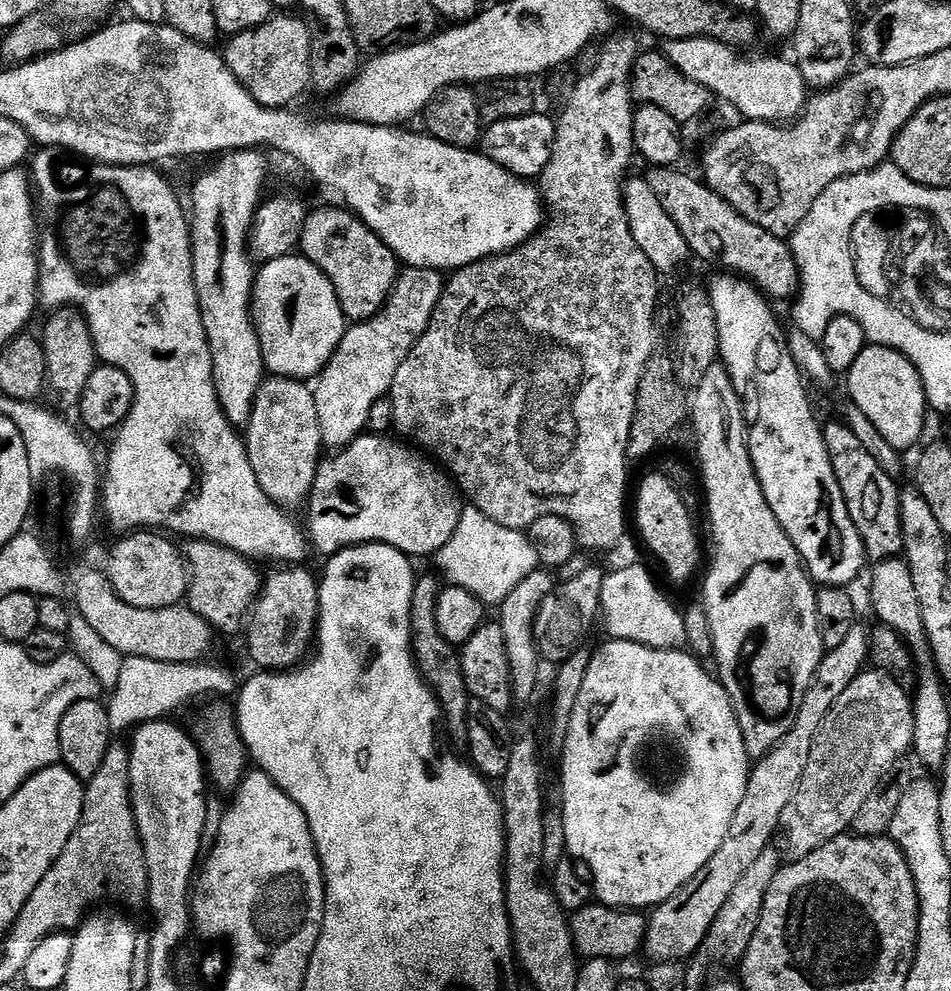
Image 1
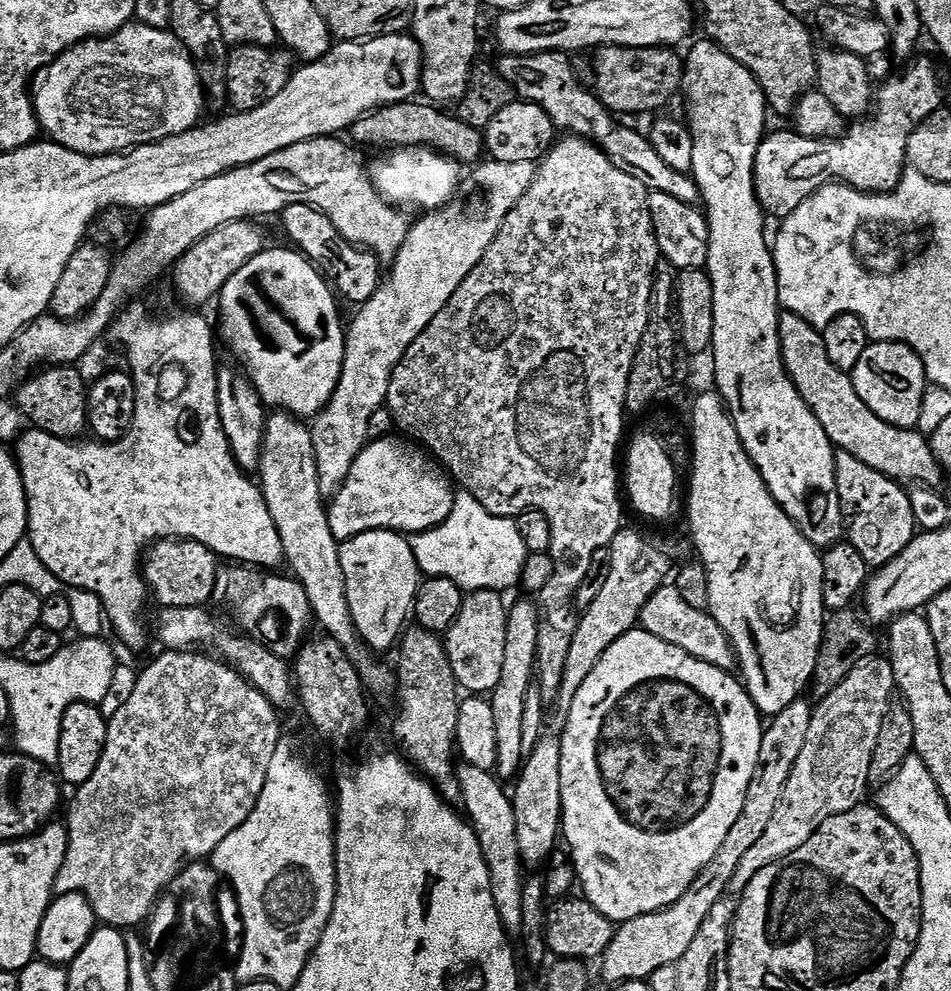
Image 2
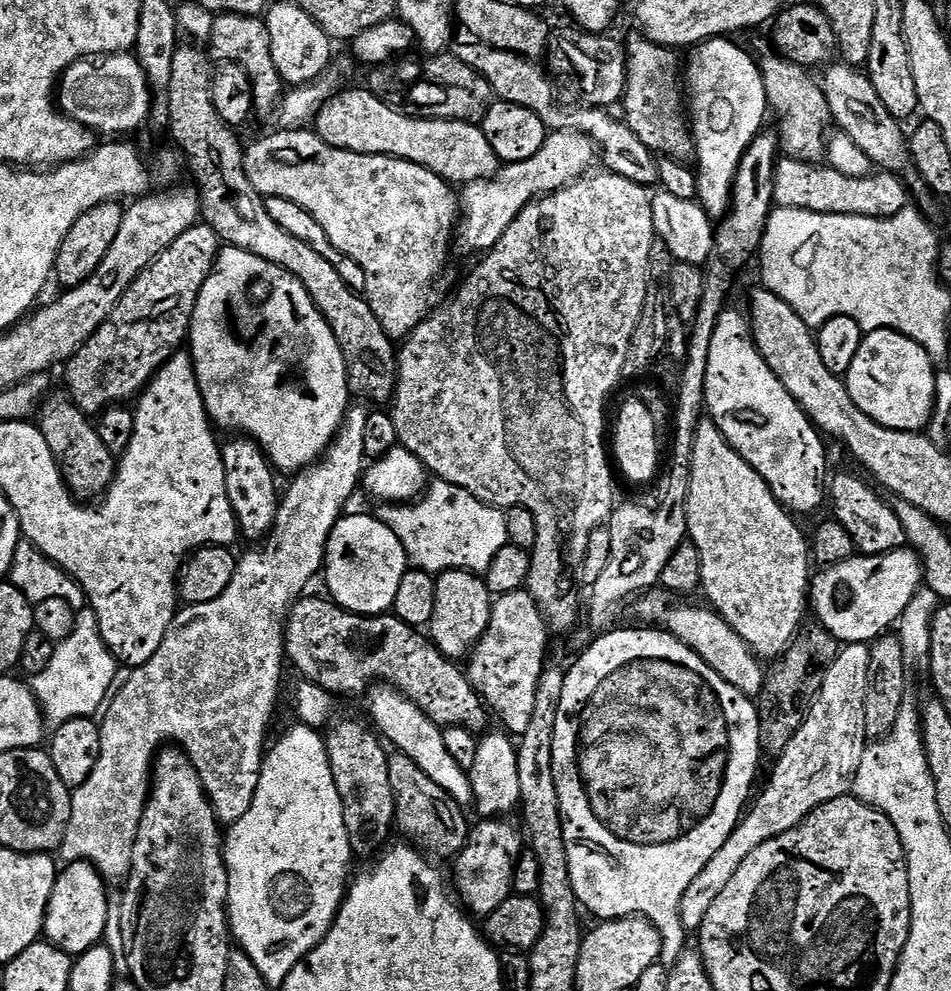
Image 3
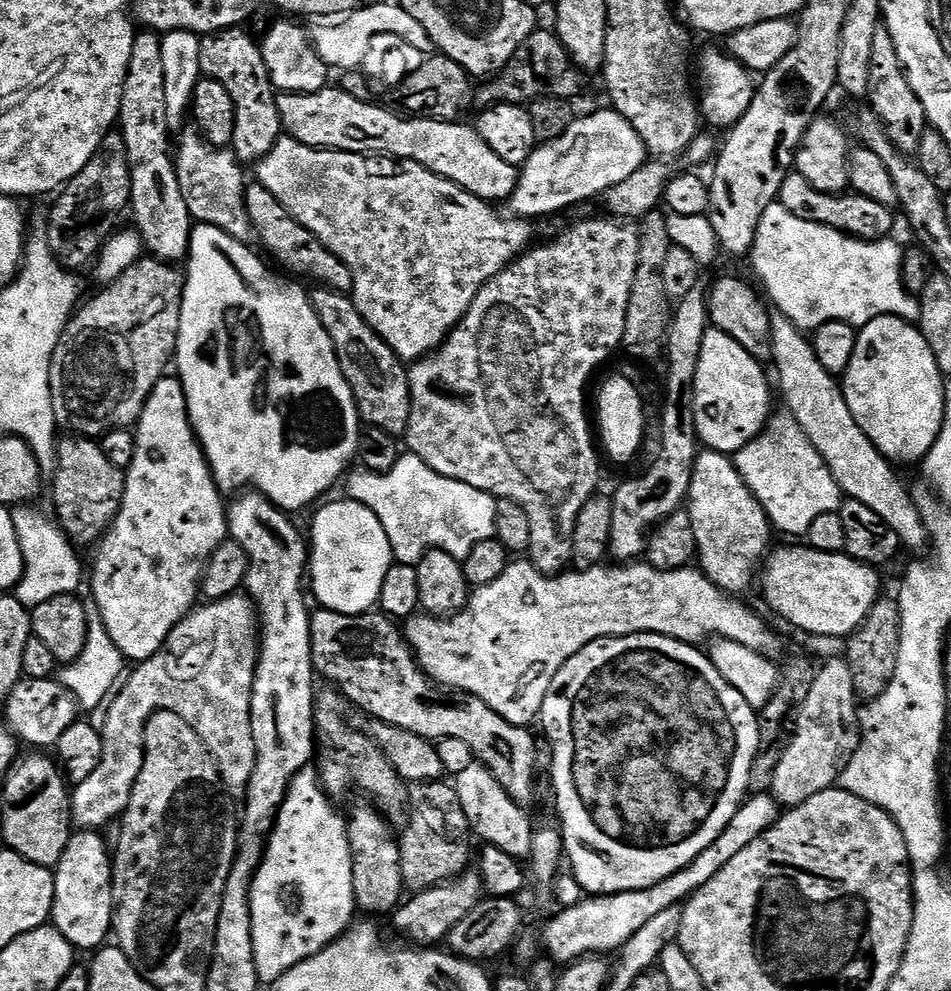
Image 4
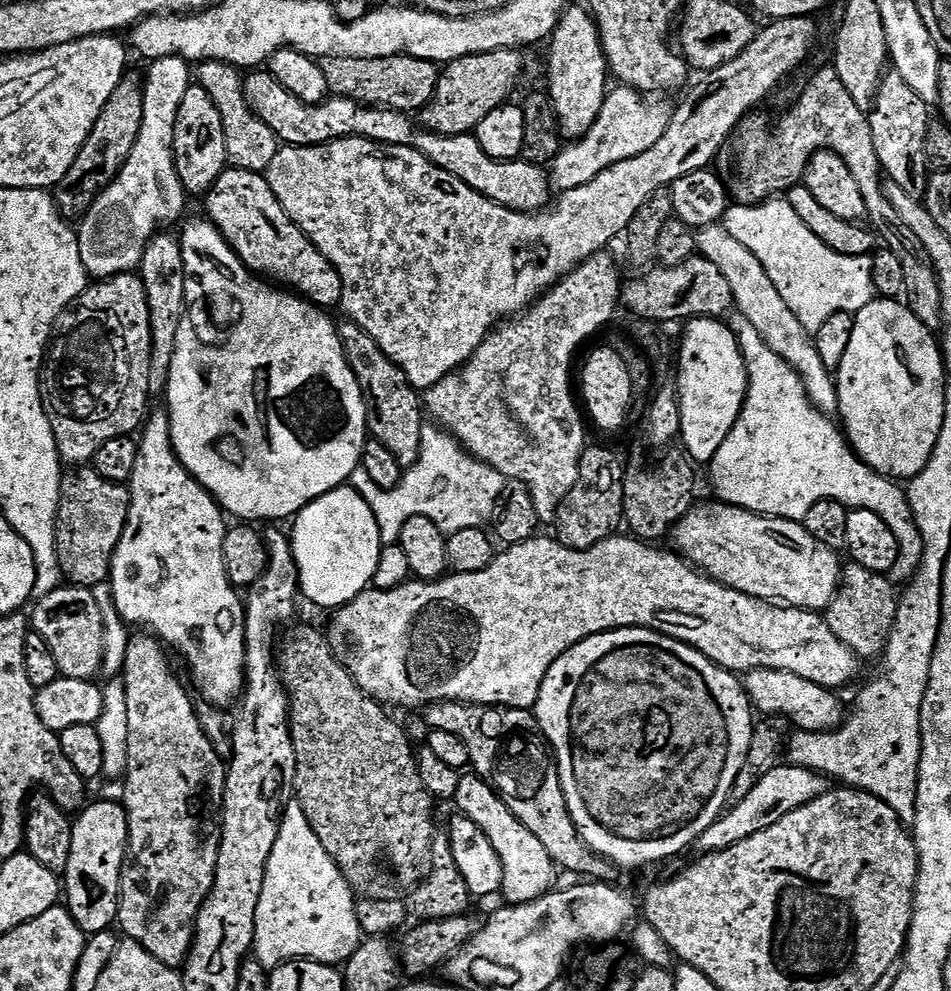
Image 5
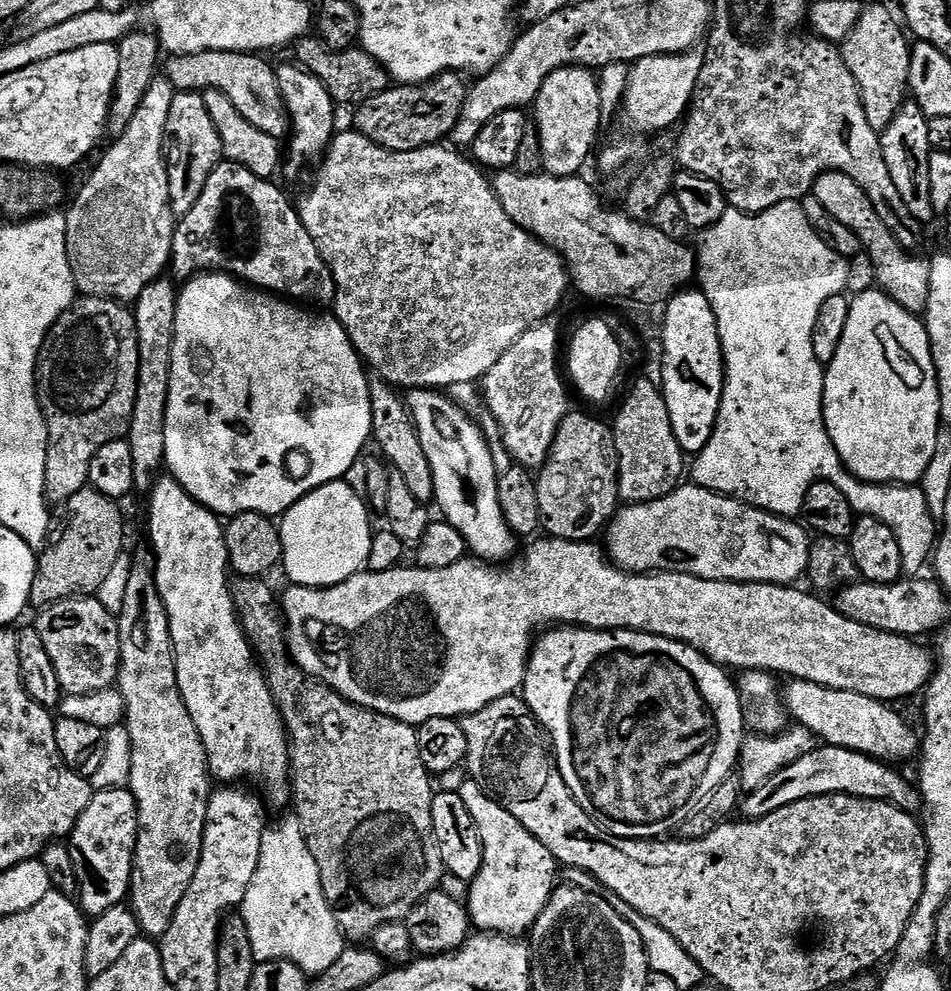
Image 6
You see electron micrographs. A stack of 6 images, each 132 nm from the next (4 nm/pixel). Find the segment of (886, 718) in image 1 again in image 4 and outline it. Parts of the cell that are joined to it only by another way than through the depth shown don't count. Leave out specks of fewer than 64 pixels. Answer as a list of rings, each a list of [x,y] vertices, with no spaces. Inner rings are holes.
[[[847,659],[828,660],[824,665],[821,663],[810,686],[810,694],[806,694],[794,717],[796,729],[791,729],[790,739],[785,743],[778,766],[774,770],[770,795],[777,805],[785,809],[796,808],[806,802],[806,798],[814,798],[814,794],[833,787],[839,781],[840,769],[847,764],[860,744],[860,717],[856,700],[858,701],[858,693]]]

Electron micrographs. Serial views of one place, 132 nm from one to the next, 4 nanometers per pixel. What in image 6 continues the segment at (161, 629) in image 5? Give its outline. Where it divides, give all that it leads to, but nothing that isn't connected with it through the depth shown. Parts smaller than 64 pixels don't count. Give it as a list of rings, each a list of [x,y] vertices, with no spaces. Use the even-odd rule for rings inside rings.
[[[175,478],[167,479],[157,479],[150,489],[150,495],[147,497],[147,499],[149,498],[148,536],[152,539],[150,547],[156,557],[156,585],[160,591],[162,602],[168,611],[168,625],[172,627],[172,645],[176,651],[176,673],[178,674],[180,693],[190,710],[190,718],[194,718],[194,726],[204,743],[211,775],[217,781],[220,779],[220,782],[228,786],[235,785],[237,782],[248,782],[244,780],[261,780],[264,783],[265,793],[263,792],[263,795],[267,797],[270,804],[270,799],[272,799],[273,806],[280,808],[284,803],[287,805],[290,800],[290,741],[288,739],[288,730],[285,728],[282,714],[270,694],[268,681],[264,679],[263,671],[258,667],[258,660],[254,655],[254,649],[248,637],[244,635],[244,628],[240,624],[240,618],[236,615],[236,604],[232,601],[232,589],[230,587],[228,551],[226,550],[226,542],[224,541],[225,525],[222,523],[220,516],[196,501]]]

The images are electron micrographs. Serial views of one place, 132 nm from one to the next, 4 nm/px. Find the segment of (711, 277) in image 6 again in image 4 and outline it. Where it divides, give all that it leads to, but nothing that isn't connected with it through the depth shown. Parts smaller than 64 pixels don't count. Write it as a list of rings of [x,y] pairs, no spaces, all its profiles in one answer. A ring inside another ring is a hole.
[[[773,202],[766,206],[758,222],[750,261],[764,283],[763,291],[768,291],[778,303],[784,304],[783,315],[801,330],[814,330],[831,320],[863,326],[879,316],[901,316],[903,320],[916,322],[920,318],[920,302],[904,284],[902,270],[905,249],[899,248],[894,241],[892,238],[857,240],[830,226],[794,218],[790,210]],[[777,411],[763,432],[739,448],[734,463],[742,482],[746,482],[762,510],[766,510],[773,529],[777,533],[785,532],[788,538],[800,538],[808,533],[810,522],[818,514],[840,510],[842,493],[838,482],[834,482],[834,474],[830,474],[822,454],[818,454],[802,426],[787,411]]]

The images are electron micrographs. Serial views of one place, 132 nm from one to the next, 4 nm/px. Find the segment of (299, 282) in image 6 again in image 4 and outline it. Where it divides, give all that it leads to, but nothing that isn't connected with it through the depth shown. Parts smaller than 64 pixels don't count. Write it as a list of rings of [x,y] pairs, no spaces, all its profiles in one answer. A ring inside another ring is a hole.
[[[252,182],[246,188],[246,207],[252,219],[252,225],[256,228],[256,235],[259,243],[264,243],[282,263],[304,276],[316,280],[323,287],[332,288],[336,292],[351,293],[352,290],[352,269],[345,266],[333,252],[328,251],[310,230],[306,230],[300,223],[288,213],[259,182]]]

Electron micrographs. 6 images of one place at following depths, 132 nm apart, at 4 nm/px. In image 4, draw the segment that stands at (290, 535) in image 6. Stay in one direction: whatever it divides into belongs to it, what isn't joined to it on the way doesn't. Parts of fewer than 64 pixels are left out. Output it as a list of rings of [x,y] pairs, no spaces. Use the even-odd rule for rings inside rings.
[[[347,498],[322,505],[312,520],[307,567],[310,592],[316,595],[315,603],[338,614],[351,616],[373,611],[368,605],[368,596],[372,596],[376,576],[380,576],[380,568],[384,568],[384,552],[392,552],[390,538],[386,538],[382,522],[378,522],[370,509]]]

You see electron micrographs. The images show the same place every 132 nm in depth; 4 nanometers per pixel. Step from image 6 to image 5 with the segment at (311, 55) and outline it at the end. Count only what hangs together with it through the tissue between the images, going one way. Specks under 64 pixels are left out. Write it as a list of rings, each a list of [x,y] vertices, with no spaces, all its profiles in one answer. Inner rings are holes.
[[[407,54],[376,58],[327,56],[319,65],[322,74],[326,74],[326,86],[333,97],[405,114],[419,113],[428,105],[430,98],[434,98],[441,73],[432,62]]]

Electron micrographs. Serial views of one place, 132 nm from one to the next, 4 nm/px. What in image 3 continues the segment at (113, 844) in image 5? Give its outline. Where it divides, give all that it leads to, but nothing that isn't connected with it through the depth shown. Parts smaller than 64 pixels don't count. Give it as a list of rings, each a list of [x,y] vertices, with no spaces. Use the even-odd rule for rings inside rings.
[[[74,860],[56,878],[50,894],[48,913],[44,916],[43,935],[47,943],[54,944],[75,958],[86,950],[97,947],[108,928],[108,892],[104,889],[105,877],[94,864],[86,860]]]

